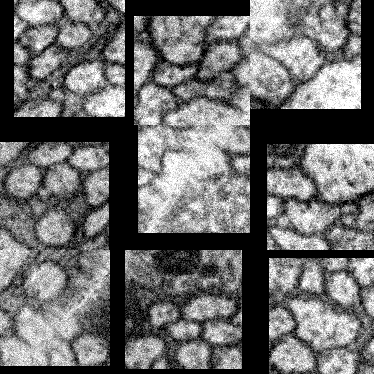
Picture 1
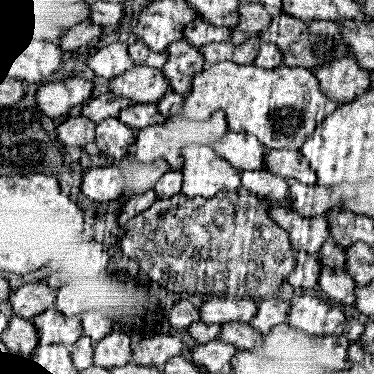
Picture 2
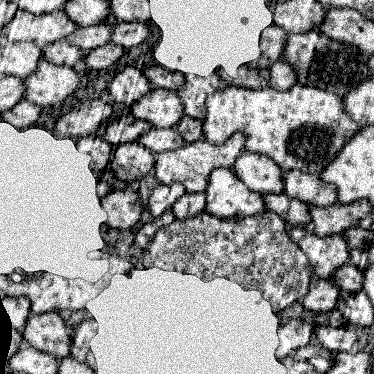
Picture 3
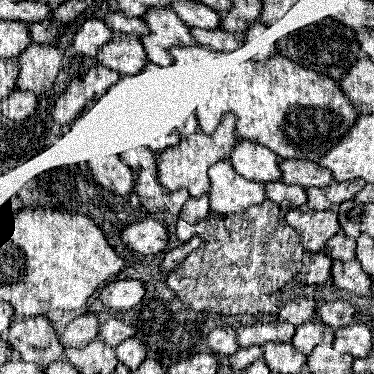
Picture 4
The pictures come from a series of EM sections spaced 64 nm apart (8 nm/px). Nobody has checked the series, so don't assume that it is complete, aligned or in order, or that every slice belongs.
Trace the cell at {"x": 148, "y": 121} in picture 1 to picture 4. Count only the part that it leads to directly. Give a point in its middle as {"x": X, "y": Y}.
{"x": 168, "y": 29}

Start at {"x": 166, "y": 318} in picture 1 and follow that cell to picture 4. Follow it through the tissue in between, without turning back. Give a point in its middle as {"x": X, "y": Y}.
{"x": 224, "y": 339}

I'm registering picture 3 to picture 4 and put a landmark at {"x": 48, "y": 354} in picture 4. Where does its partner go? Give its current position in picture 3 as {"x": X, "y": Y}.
{"x": 66, "y": 350}

